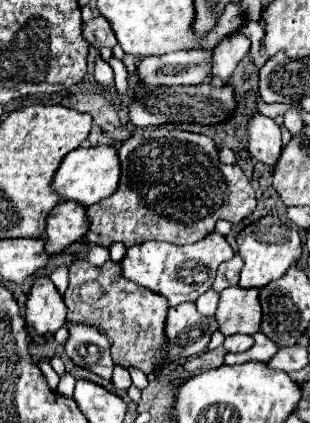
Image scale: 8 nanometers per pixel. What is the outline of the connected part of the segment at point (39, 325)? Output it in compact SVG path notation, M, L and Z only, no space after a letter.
M47 277L35 279L27 299L27 311L25 311L27 329L33 329L37 337L47 339L59 327L65 325L67 321L65 313L67 313L67 307L63 303L63 297L57 293L51 279Z

